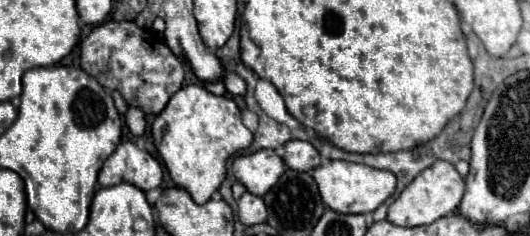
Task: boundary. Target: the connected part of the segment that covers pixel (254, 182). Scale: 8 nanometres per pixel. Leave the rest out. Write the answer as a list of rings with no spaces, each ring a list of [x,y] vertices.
[[[262,149],[252,155],[240,155],[232,163],[234,177],[252,193],[258,197],[264,197],[270,187],[280,179],[280,175],[286,171],[284,161],[276,155],[272,149]]]

